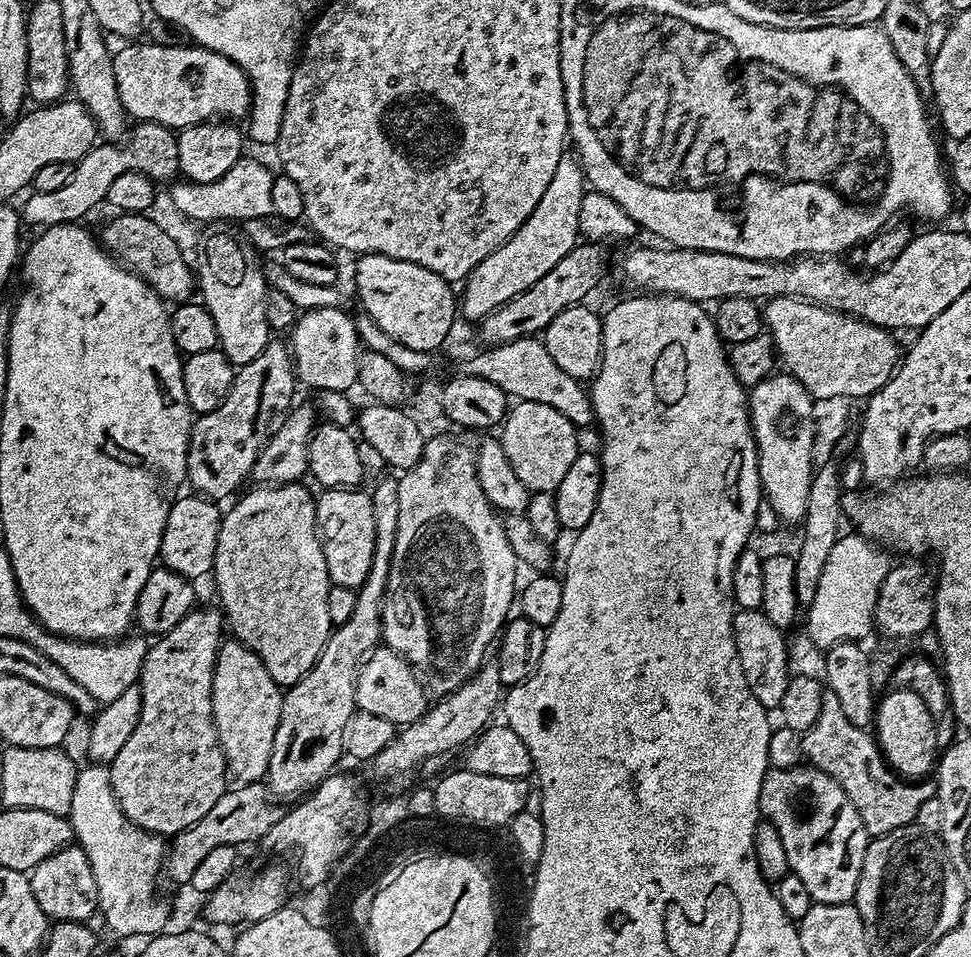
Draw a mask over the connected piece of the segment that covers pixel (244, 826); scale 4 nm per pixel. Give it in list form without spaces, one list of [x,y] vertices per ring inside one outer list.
[[[263,783],[240,784],[236,788],[229,787],[214,802],[212,807],[203,818],[198,818],[194,826],[182,830],[177,836],[171,837],[166,848],[166,876],[176,884],[187,885],[191,881],[194,870],[202,863],[202,858],[214,850],[214,846],[243,846],[263,841],[264,835],[278,821],[282,815],[282,808],[279,808],[271,799],[264,800],[266,788]]]

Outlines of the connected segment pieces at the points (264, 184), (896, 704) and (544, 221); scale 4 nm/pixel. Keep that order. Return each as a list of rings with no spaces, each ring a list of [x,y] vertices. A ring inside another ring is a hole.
[[[242,156],[220,179],[212,183],[194,183],[176,180],[170,185],[170,200],[173,206],[184,216],[198,222],[214,220],[253,220],[267,219],[272,213],[270,191],[275,173],[260,161]]]
[[[908,688],[889,691],[889,696],[879,701],[874,717],[874,735],[881,753],[889,765],[905,778],[924,778],[937,767],[938,749],[934,738],[934,722],[926,702]]]
[[[566,150],[558,162],[558,170],[554,174],[554,178],[550,178],[550,186],[546,186],[546,194],[542,194],[542,198],[538,198],[538,206],[534,206],[530,218],[526,218],[526,222],[522,222],[522,226],[518,226],[516,233],[502,246],[498,246],[498,250],[494,250],[486,258],[482,258],[482,262],[478,262],[478,266],[474,266],[468,279],[463,281],[464,296],[462,292],[462,299],[458,304],[463,319],[465,316],[466,319],[473,320],[473,322],[483,320],[498,306],[510,302],[510,298],[530,290],[530,286],[534,286],[534,282],[538,282],[538,278],[545,276],[549,270],[554,270],[554,266],[558,266],[558,262],[562,262],[562,258],[566,258],[566,254],[576,247],[580,238],[577,230],[578,215],[585,191],[586,177],[579,157],[573,151]]]

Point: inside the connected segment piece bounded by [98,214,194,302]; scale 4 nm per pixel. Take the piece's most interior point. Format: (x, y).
(145, 248)

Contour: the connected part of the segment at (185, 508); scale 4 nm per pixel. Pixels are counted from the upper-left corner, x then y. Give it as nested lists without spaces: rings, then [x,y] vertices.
[[[177,495],[170,506],[170,514],[166,514],[166,530],[162,530],[162,546],[158,560],[163,567],[174,570],[174,574],[184,577],[185,580],[199,582],[216,566],[222,508],[217,501],[209,500],[206,496],[184,495]]]

